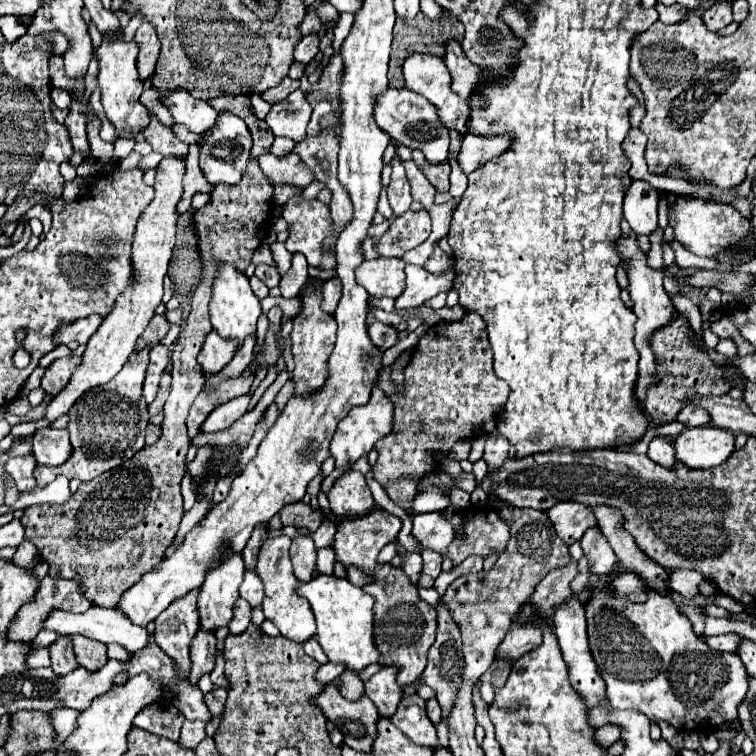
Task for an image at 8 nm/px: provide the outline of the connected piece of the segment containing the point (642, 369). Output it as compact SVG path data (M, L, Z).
M630 236L630 238L618 238L618 254L620 258L628 264L628 278L630 278L630 298L634 302L632 306L632 312L638 316L636 320L636 336L634 336L634 344L636 344L636 350L640 354L640 362L638 362L638 380L634 384L634 396L638 400L640 406L644 406L644 398L654 382L654 374L658 372L656 370L656 356L654 356L654 350L652 350L652 342L650 338L662 330L662 326L668 326L670 322L674 322L674 318L678 318L676 314L676 308L670 300L670 296L666 294L664 286L662 286L662 278L664 274L669 272L674 274L679 271L679 267L676 263L665 268L665 270L652 270L648 264L646 264L646 254L636 246L636 236Z

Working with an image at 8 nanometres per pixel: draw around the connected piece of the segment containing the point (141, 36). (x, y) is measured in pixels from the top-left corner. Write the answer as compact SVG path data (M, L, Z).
M144 22L138 30L134 40L140 44L140 54L136 60L136 68L140 78L148 78L154 72L156 60L158 60L158 52L160 52L160 42L158 42L158 34L154 30L154 26L150 26L150 22Z

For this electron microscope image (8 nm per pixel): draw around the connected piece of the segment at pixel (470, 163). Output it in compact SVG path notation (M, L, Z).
M466 134L462 140L462 150L458 154L458 164L464 174L472 174L482 164L492 160L494 156L506 152L510 146L510 136L472 136Z

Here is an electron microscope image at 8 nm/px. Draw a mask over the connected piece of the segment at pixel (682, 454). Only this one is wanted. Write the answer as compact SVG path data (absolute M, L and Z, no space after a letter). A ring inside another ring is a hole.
M686 428L672 438L676 460L688 468L714 468L734 452L734 434L718 428Z

